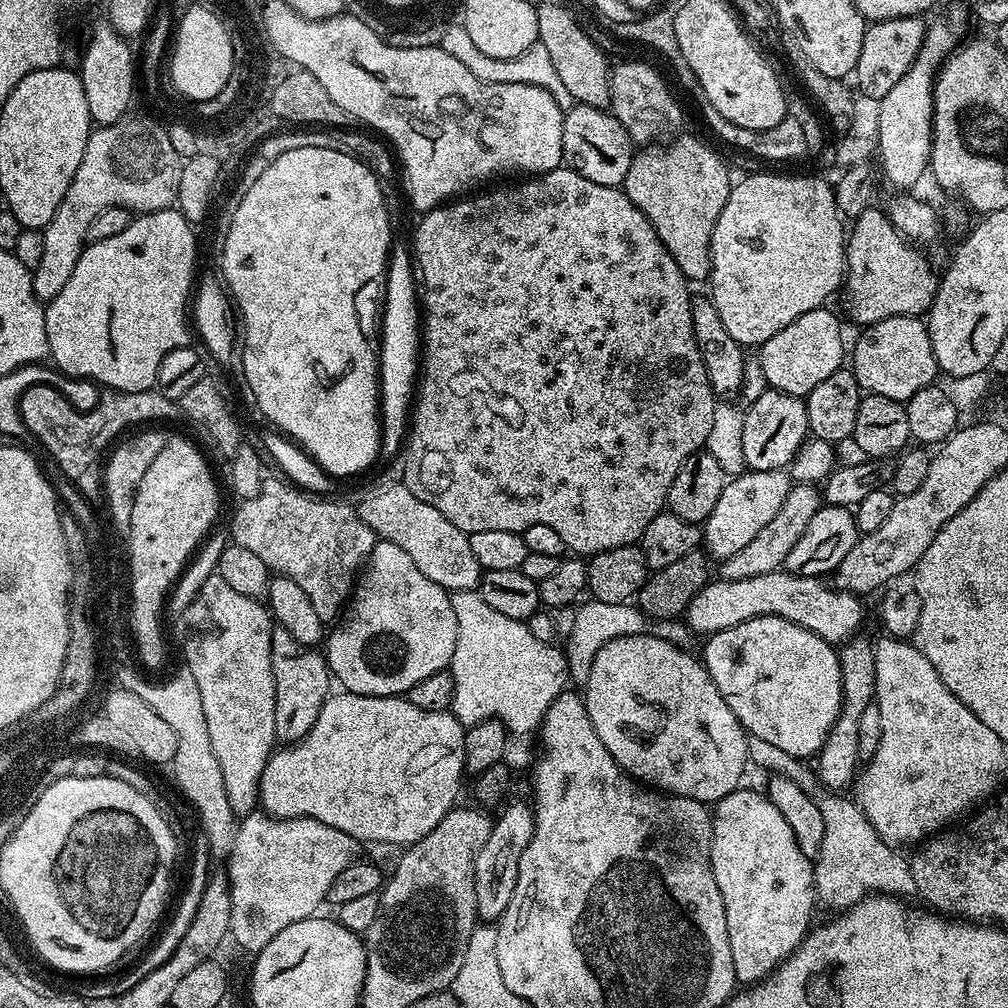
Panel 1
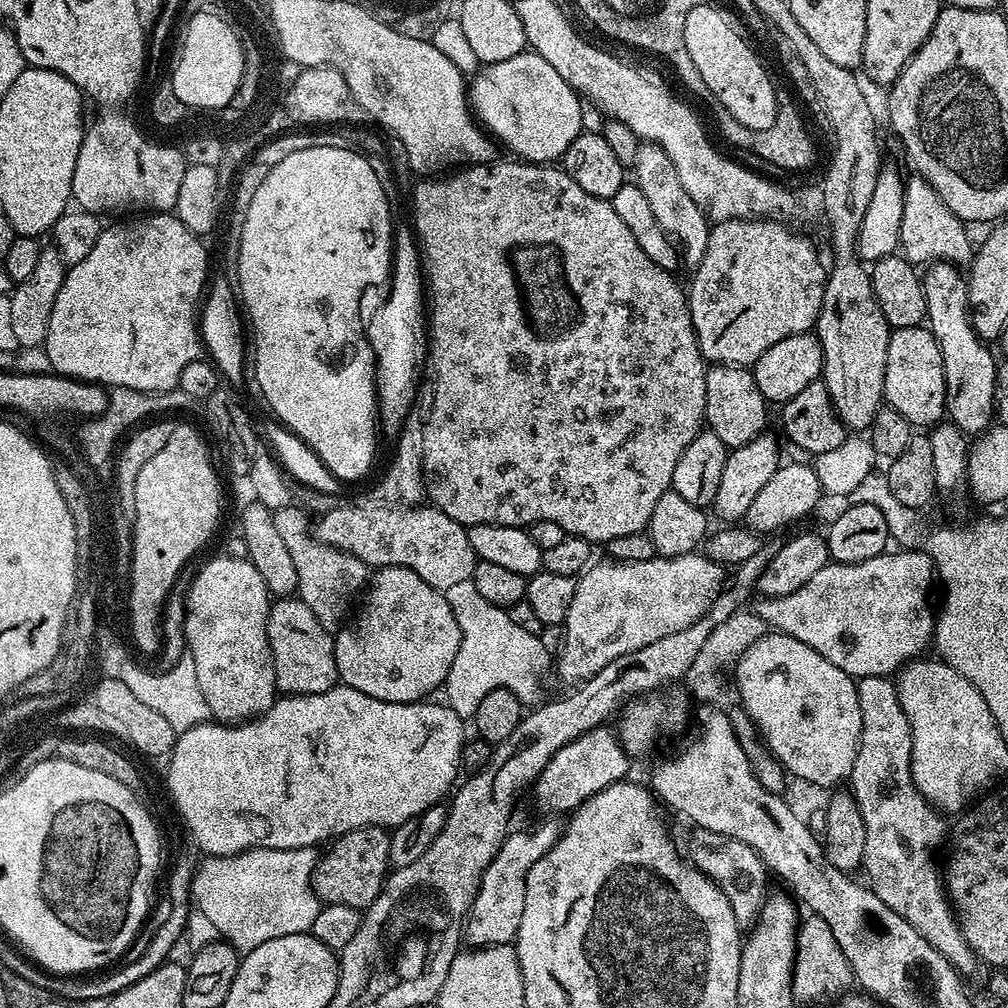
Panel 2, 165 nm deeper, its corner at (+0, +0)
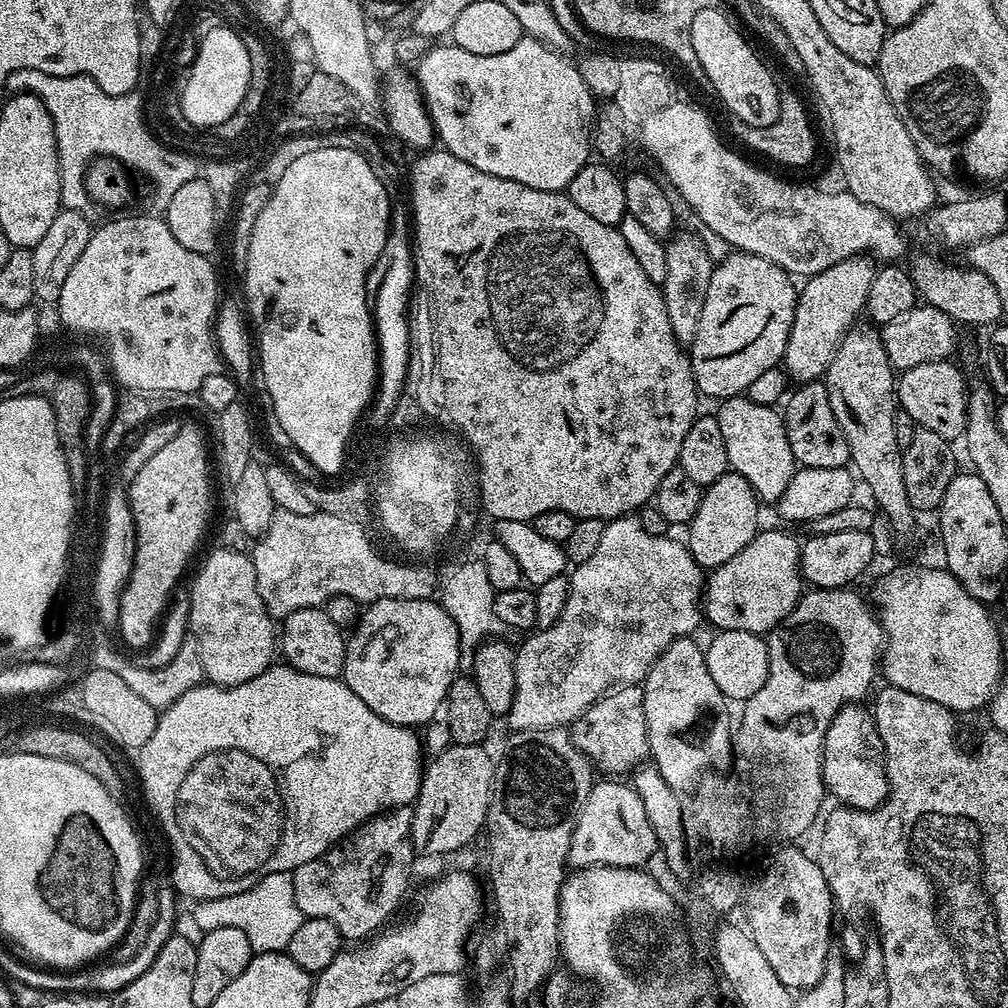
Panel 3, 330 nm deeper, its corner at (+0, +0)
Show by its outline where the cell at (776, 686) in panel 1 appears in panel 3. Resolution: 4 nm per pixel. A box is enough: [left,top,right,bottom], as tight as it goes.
[822,703,888,810]

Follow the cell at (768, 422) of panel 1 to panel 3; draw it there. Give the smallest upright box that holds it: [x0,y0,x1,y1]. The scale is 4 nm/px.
[686,470,761,570]

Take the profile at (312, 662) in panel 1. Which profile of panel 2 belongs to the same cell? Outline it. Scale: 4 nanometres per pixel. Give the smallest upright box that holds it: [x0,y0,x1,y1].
[268,598,337,696]

